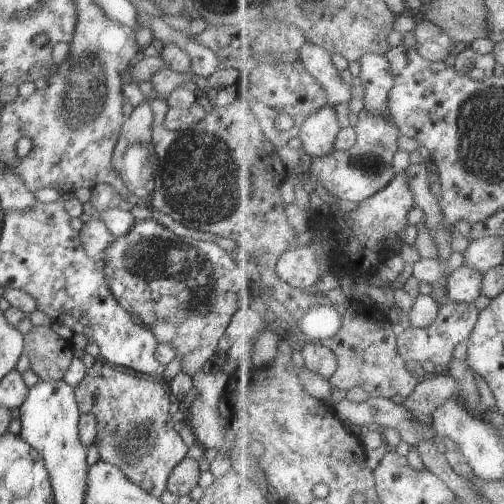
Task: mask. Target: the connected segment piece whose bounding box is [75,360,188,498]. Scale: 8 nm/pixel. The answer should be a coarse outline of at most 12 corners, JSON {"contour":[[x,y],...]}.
{"contour":[[87,368],[99,458],[158,497],[188,447],[161,380]]}

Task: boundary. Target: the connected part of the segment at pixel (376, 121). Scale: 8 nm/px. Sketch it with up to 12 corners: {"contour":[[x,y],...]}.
{"contour":[[364,108],[358,142],[313,158],[309,175],[362,203],[397,177],[403,131]]}

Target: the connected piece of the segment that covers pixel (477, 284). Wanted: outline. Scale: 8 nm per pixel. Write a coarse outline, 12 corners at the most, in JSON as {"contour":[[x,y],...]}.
{"contour":[[464,265],[449,278],[451,300],[474,303],[486,274]]}

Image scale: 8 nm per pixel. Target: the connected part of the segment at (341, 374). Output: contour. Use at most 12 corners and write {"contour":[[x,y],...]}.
{"contour":[[373,302],[337,304],[335,388],[404,400],[421,382]]}

